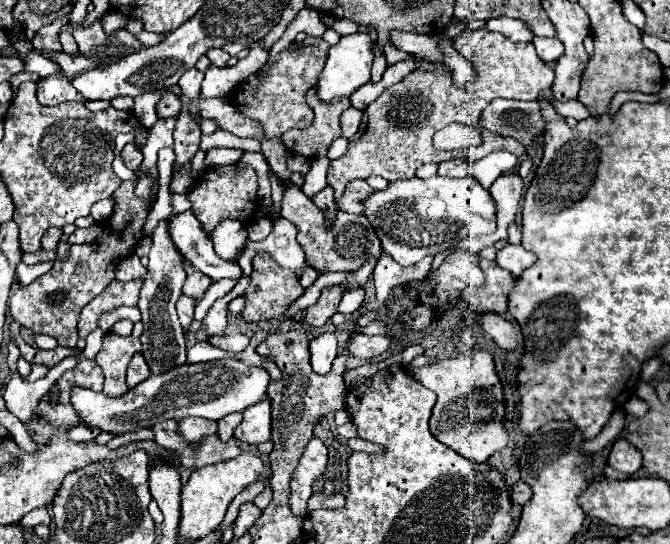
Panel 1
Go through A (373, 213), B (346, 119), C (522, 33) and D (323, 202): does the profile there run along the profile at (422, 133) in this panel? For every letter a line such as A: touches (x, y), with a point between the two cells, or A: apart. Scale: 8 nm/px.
A: touches (402, 179)
B: touches (358, 125)
C: touches (506, 37)
D: touches (333, 191)

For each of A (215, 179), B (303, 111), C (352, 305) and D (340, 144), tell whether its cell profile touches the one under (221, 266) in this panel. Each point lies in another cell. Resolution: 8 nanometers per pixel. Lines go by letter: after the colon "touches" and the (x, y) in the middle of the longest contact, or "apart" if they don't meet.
A: touches (199, 222)
B: apart
C: apart
D: apart

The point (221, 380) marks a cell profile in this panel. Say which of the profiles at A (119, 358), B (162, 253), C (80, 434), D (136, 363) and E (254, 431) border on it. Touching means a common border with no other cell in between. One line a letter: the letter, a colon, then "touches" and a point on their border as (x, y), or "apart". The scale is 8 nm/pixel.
A: touches (114, 396)
B: touches (168, 369)
C: touches (92, 425)
D: touches (139, 383)
E: touches (252, 403)

